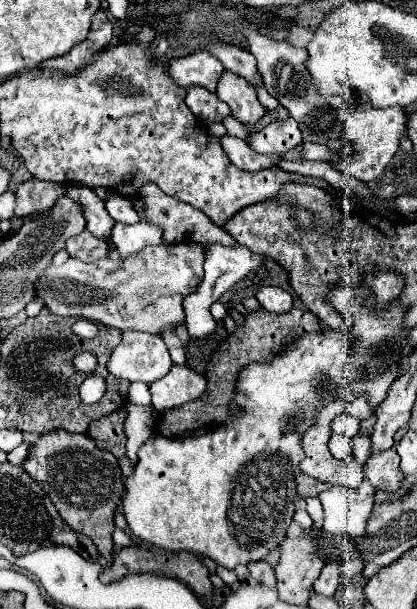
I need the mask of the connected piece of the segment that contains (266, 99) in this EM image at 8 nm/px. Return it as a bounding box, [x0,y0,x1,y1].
[256,85,280,111]

